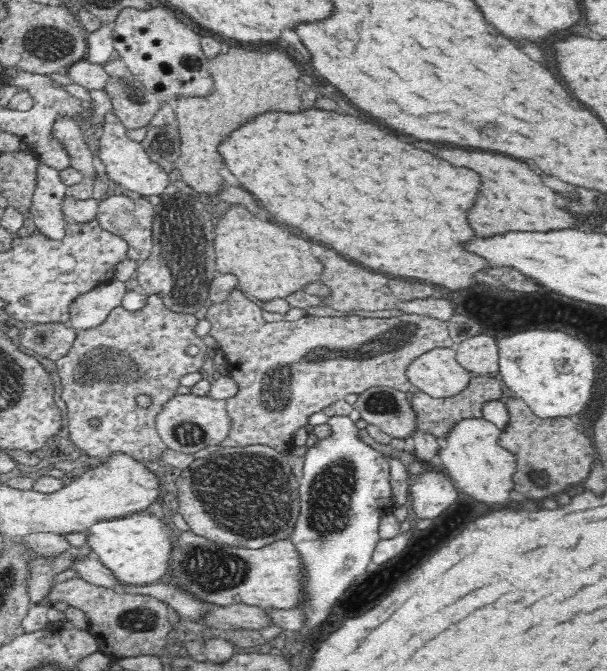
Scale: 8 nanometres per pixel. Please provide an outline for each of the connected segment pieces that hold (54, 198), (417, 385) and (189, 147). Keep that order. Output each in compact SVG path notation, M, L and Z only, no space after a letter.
M39 163L37 187L29 210L33 216L30 227L50 240L62 240L68 223L62 203L68 192L69 187L60 181L58 171Z
M454 347L433 348L422 356L414 359L406 371L409 381L414 390L420 390L434 398L448 398L456 396L459 392L469 386L475 374L466 370L458 361Z
M231 47L226 54L210 60L210 72L214 88L208 96L178 96L174 110L176 124L180 128L181 155L176 159L175 168L180 170L182 180L203 195L206 210L218 216L221 192L227 184L220 176L220 168L226 166L220 145L234 134L240 124L264 112L298 112L301 92L296 80L301 78L300 70L286 54L275 49L267 51L249 50L247 47Z

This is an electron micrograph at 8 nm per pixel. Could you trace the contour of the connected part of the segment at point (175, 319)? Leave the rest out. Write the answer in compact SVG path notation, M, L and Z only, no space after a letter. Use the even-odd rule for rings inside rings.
M158 295L148 296L146 302L140 310L126 310L122 305L117 306L100 326L77 331L70 352L55 361L55 375L62 387L61 399L67 406L69 438L84 454L102 458L104 464L114 454L128 455L143 466L146 462L164 462L165 452L170 448L167 448L157 433L157 416L160 415L161 408L177 394L176 388L181 385L181 378L198 373L208 352L208 346L204 344L202 337L194 333L198 324L194 315L168 310ZM139 394L151 396L152 403L148 408L136 405L135 398ZM90 420L98 420L98 428L90 426Z

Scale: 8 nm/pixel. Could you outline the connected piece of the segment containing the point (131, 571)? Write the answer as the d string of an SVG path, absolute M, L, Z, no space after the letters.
M148 512L134 513L119 519L110 519L96 523L89 529L87 544L95 552L104 566L107 566L115 578L126 584L152 584L162 580L172 564L175 526L168 526L158 516Z

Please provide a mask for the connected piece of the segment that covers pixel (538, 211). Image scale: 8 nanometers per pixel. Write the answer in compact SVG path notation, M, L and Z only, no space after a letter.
M440 148L440 158L450 160L450 164L454 166L474 168L482 176L482 196L478 198L478 204L474 204L474 212L470 212L470 224L474 224L474 232L482 238L506 232L562 230L576 224L576 218L568 210L556 206L558 194L552 188L544 186L542 178L534 174L524 162L502 154L466 152L460 148Z

